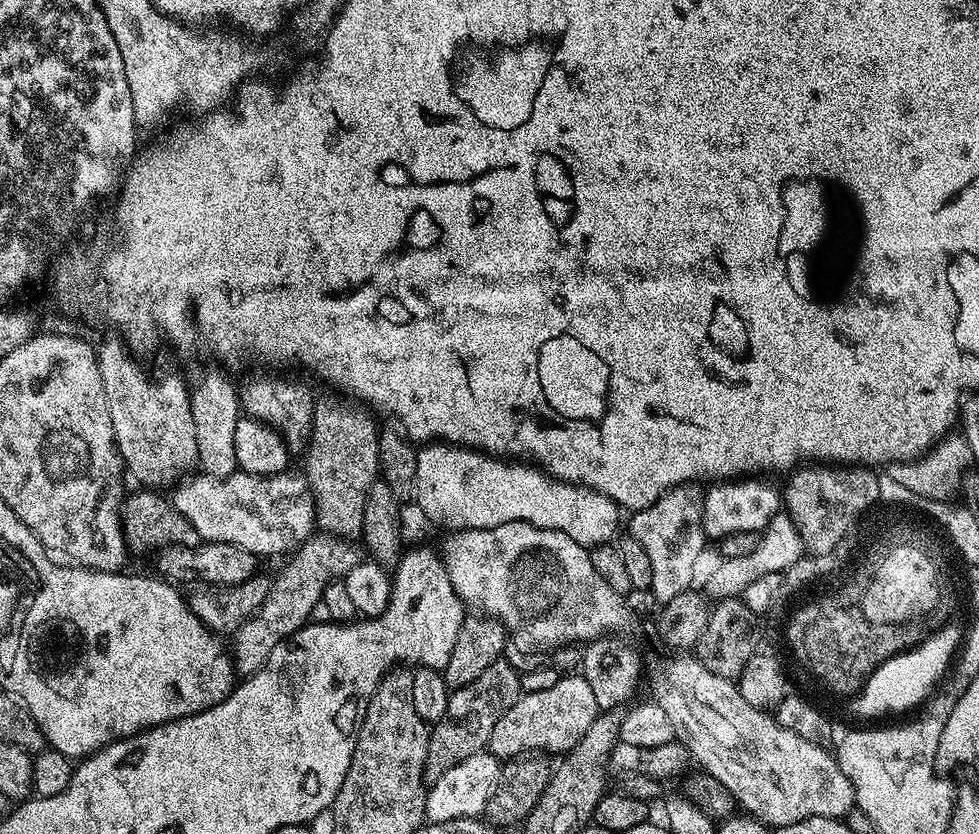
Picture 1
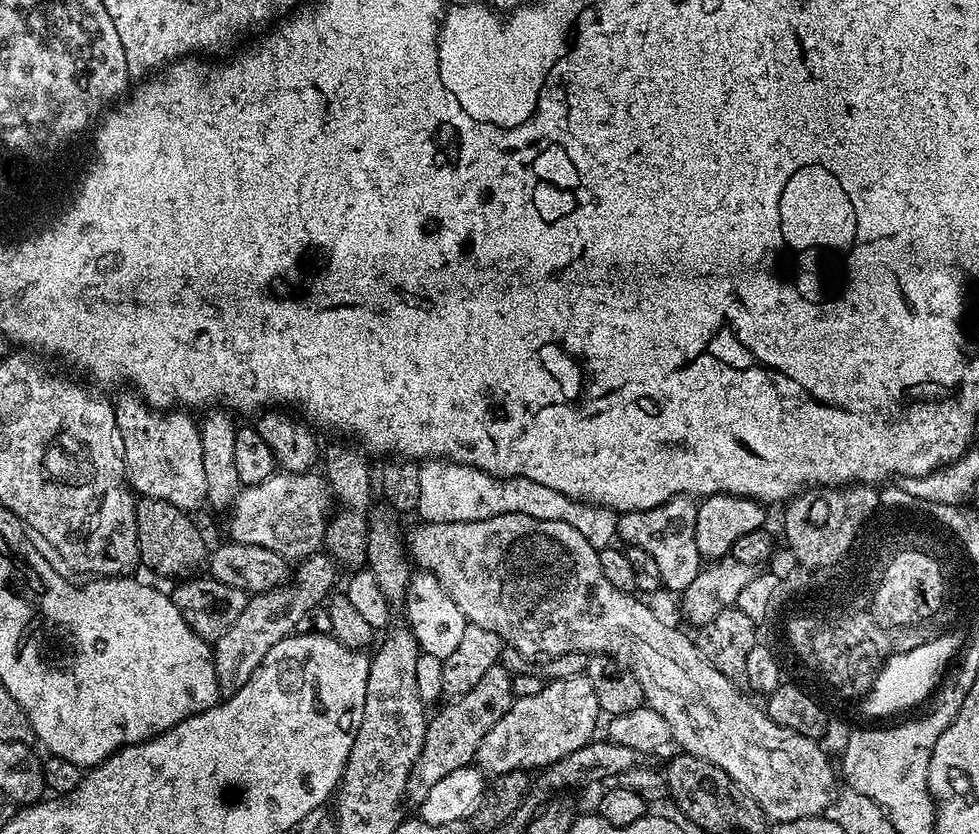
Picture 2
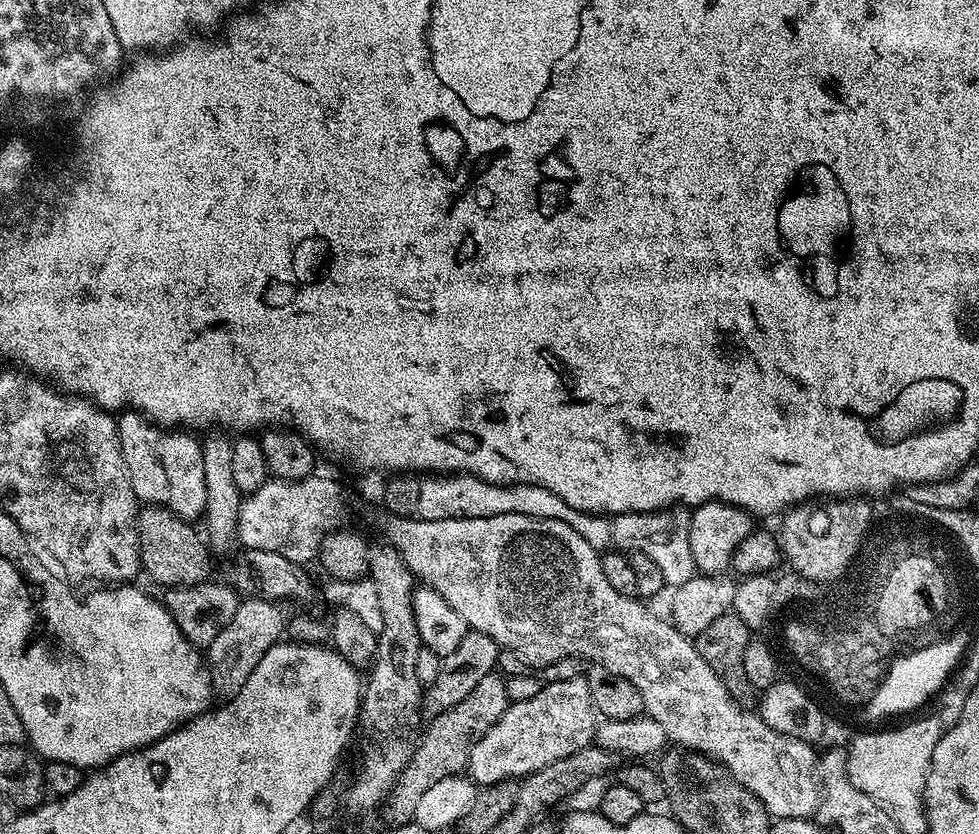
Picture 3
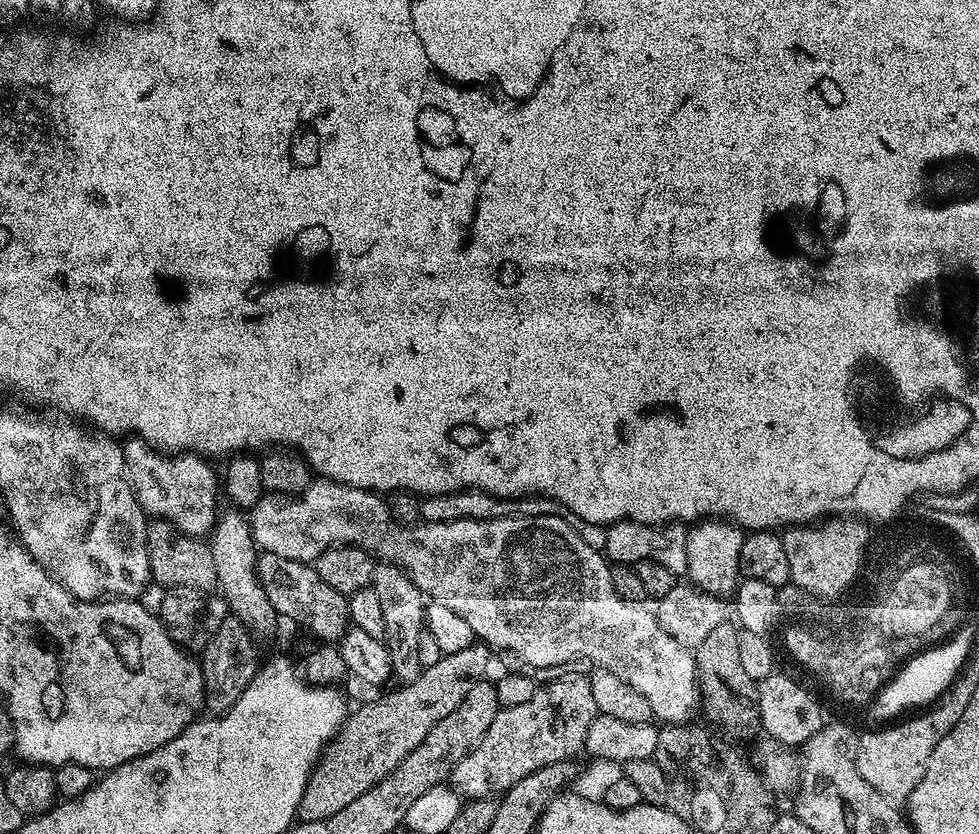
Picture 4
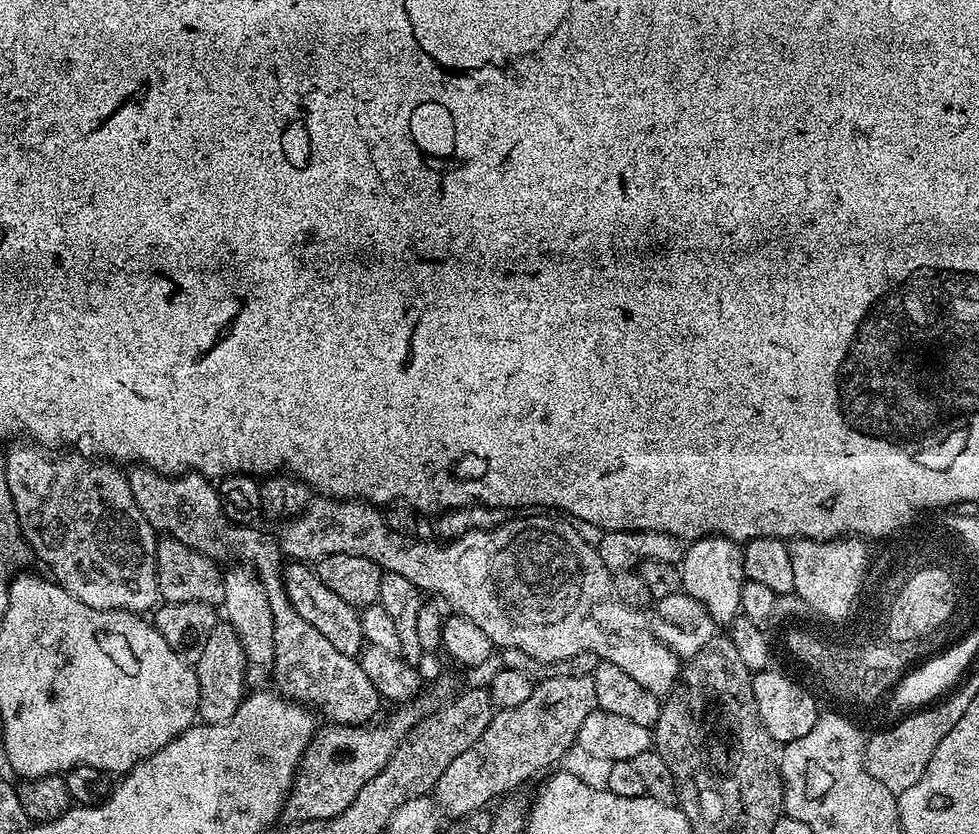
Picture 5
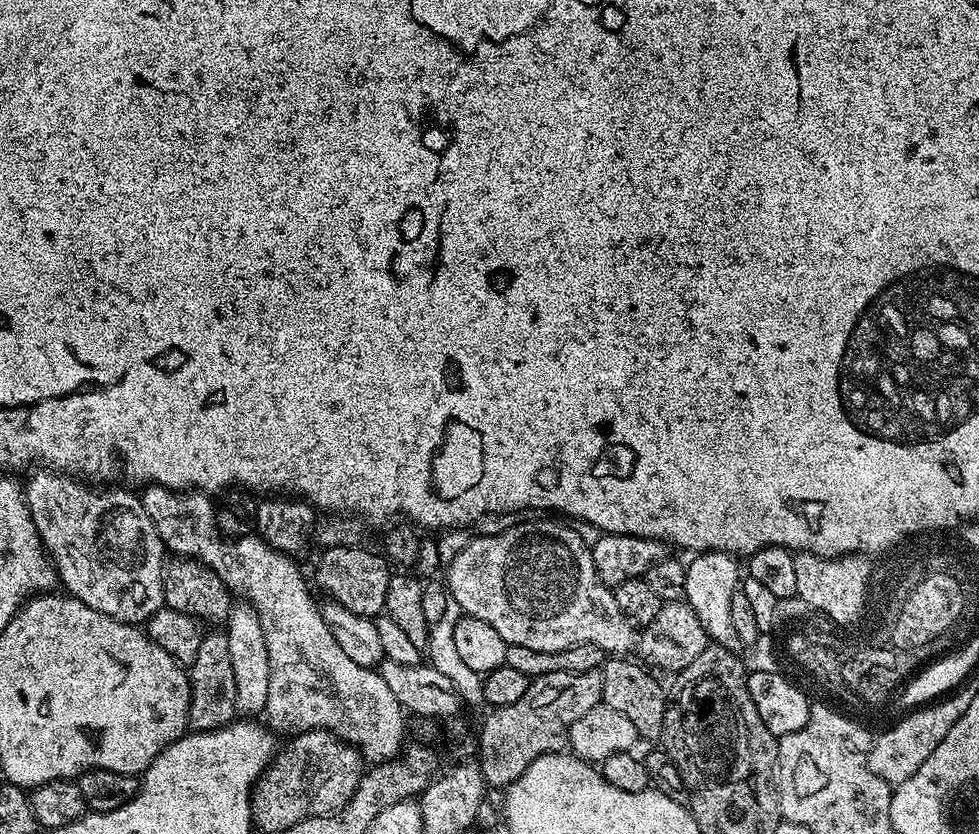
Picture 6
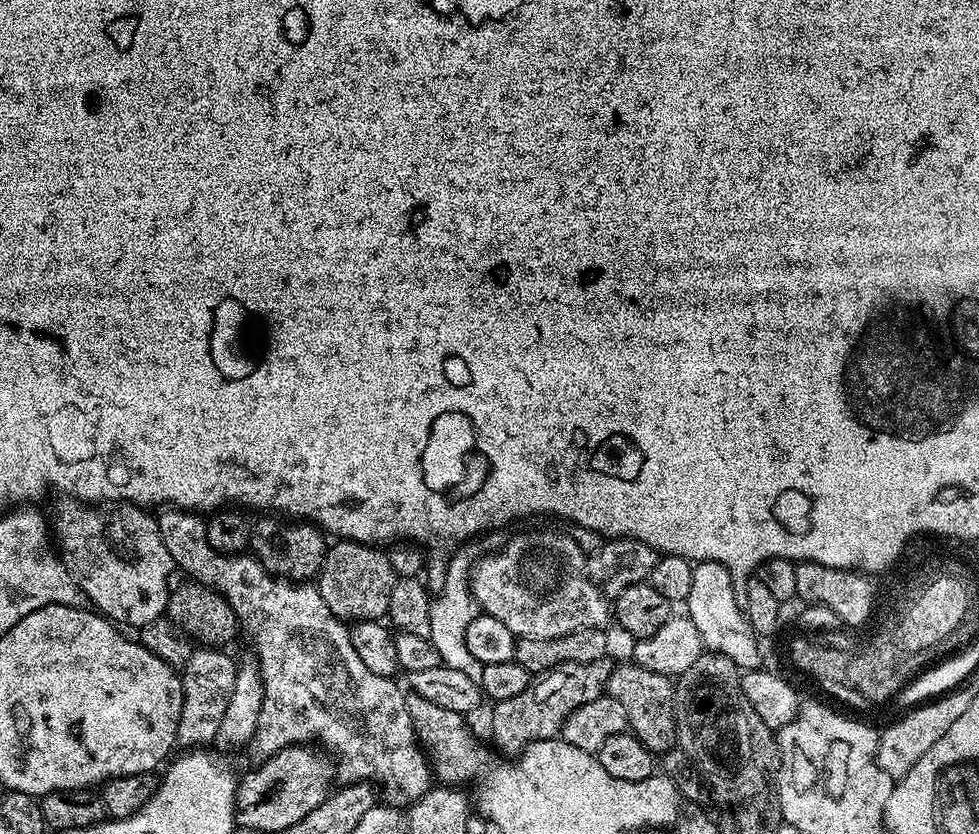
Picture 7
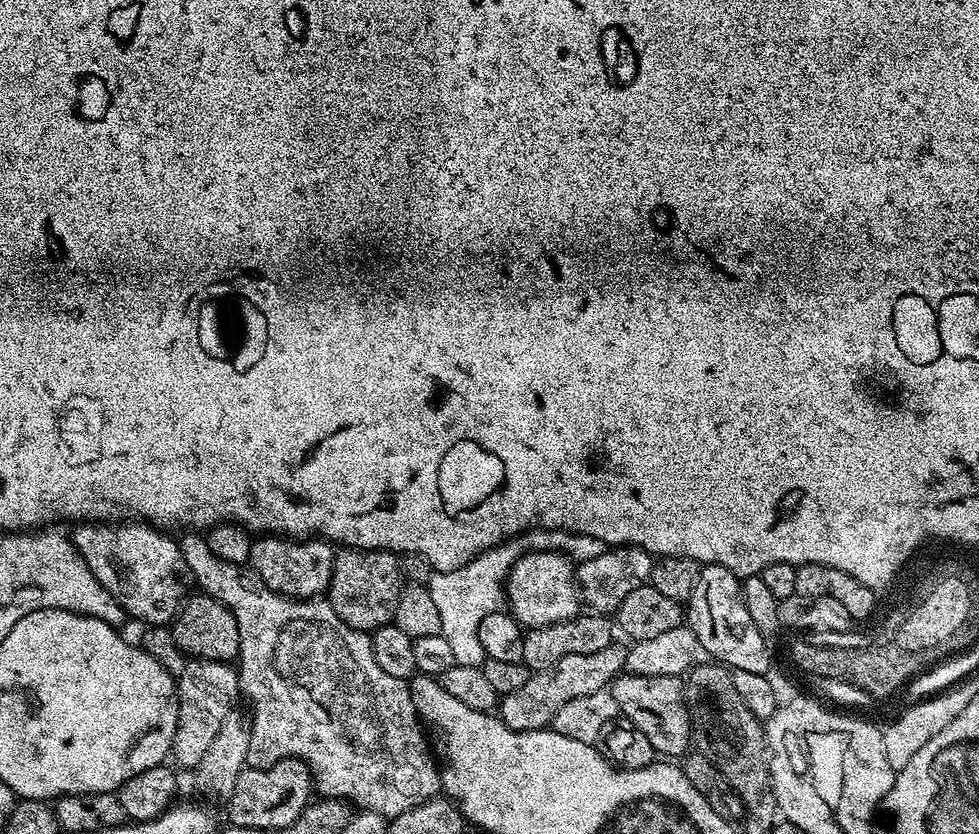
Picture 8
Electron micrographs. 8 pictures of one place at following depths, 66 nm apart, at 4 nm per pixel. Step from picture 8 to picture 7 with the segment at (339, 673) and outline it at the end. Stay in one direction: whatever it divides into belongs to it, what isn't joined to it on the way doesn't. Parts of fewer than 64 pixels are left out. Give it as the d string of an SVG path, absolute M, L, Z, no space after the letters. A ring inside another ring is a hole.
M171 506L165 507L161 512L164 513L159 513L156 516L156 525L162 534L162 544L166 546L166 550L170 550L170 558L173 565L179 571L181 568L188 575L185 577L191 578L195 583L205 584L205 586L212 588L218 594L222 594L222 598L226 598L226 602L230 602L230 606L234 610L237 621L242 625L243 631L245 628L248 631L249 638L252 639L252 648L256 651L254 659L259 664L260 673L262 674L264 697L262 698L262 714L258 714L256 732L252 735L251 751L256 751L260 758L267 758L273 756L278 750L289 748L292 744L311 745L315 742L323 751L334 757L334 776L341 785L347 786L349 784L371 782L382 789L383 799L392 806L410 806L415 800L423 798L428 793L429 788L433 787L434 773L424 749L421 748L420 742L416 738L414 726L410 722L410 710L408 709L405 689L403 687L400 689L395 684L397 682L395 679L379 676L372 673L371 670L366 670L366 665L362 662L362 658L358 658L358 650L354 650L354 642L352 641L352 633L349 627L345 624L345 621L338 619L333 614L330 606L326 606L326 602L322 602L322 594L319 587L312 582L281 580L279 576L274 576L266 571L260 565L260 561L251 554L231 556L230 554L222 554L218 550L214 550L214 546L210 546L210 541L206 539L205 517L203 515L195 512L186 512L183 508L173 508Z

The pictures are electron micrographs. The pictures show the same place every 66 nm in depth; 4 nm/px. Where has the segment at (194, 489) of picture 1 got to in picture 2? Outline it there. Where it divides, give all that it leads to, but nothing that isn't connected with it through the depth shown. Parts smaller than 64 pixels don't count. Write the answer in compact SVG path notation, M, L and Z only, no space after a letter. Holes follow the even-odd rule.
M277 471L262 482L241 487L230 509L229 537L237 544L266 546L289 561L299 561L321 551L332 500L334 504L334 493L319 471Z

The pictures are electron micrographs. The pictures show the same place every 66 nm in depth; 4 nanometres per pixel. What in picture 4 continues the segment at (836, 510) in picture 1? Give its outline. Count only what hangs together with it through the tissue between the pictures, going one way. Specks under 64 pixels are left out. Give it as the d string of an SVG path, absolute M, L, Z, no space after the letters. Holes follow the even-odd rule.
M825 518L819 522L787 529L782 535L782 546L786 549L786 559L790 565L790 581L799 580L800 584L816 592L819 597L841 592L841 588L848 585L848 580L852 579L857 561L860 559L860 547L864 543L864 523L865 521L860 518Z

